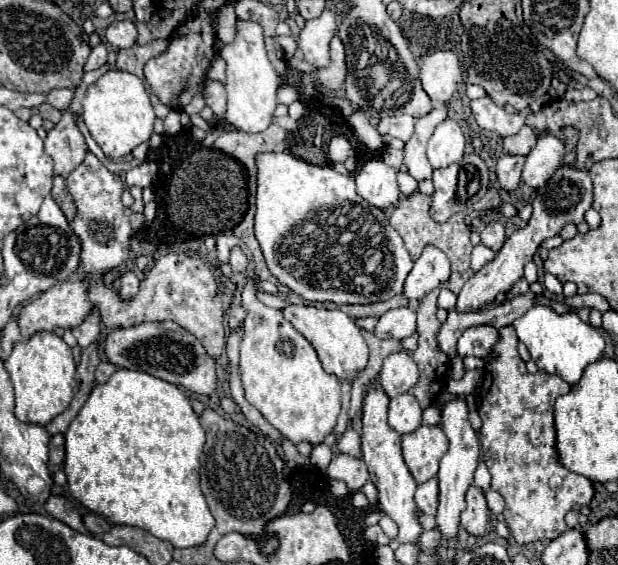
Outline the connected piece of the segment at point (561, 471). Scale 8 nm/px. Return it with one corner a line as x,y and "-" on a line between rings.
512,325
502,327
498,331
496,347
492,347
492,355
484,357
484,371
488,373
484,377
480,393
480,419
482,429
478,433
480,445
482,445
482,461
486,463
490,475
492,475
492,489
498,491
504,501
504,519
510,527
512,537
524,545
532,541
552,541
558,535
566,531
564,517
568,511
578,511
582,505
588,505
594,497
594,485
590,479
572,473
558,461
556,451
556,429
554,429
554,401
556,397
570,391
570,385
560,379
558,375
548,375
544,371
538,371
536,375
526,371
526,363
518,355
518,337

